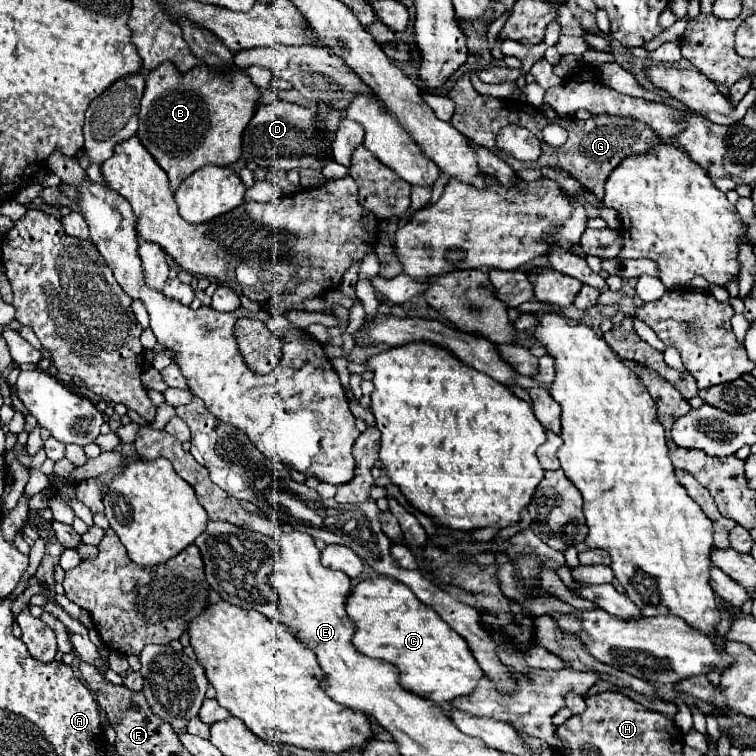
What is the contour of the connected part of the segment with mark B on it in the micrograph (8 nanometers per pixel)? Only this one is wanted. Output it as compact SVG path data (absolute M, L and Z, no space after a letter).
M162 63L146 77L146 89L140 103L140 127L138 137L148 153L156 159L156 163L168 173L172 193L178 191L182 181L198 171L204 165L232 165L240 157L242 131L244 125L252 119L252 109L256 109L258 87L242 73L242 69L234 69L228 73L214 73L206 65L198 65L188 73L178 73L172 63Z

